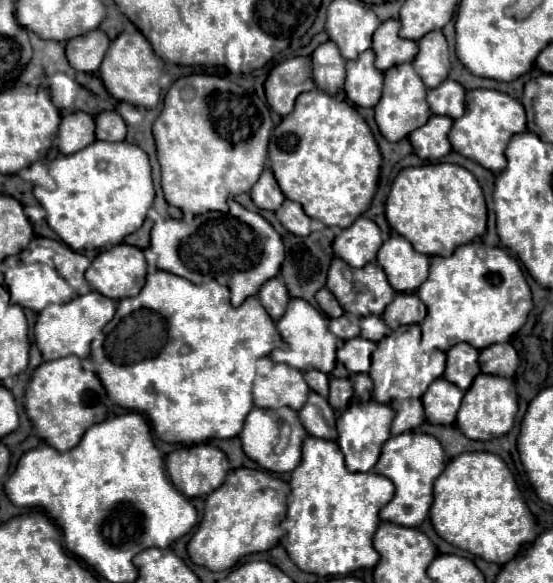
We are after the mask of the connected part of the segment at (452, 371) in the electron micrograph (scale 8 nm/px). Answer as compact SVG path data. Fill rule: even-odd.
M455 344L449 352L447 352L447 368L443 378L451 380L455 386L459 386L461 390L467 390L473 382L473 378L481 372L479 370L479 350L471 348L469 344Z

